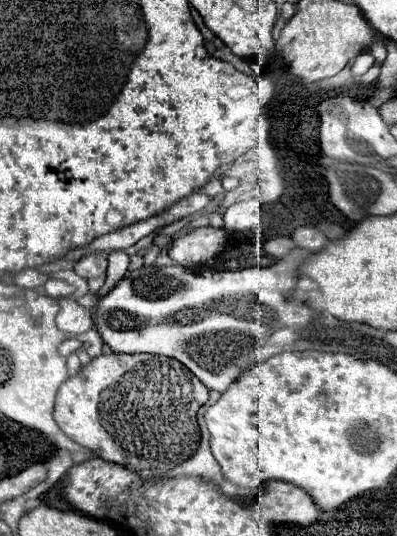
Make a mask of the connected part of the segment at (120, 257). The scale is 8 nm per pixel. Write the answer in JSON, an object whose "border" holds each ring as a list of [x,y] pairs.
{"border":[[[112,252],[110,258],[108,258],[108,274],[106,274],[106,282],[104,286],[96,292],[98,298],[106,296],[126,274],[126,266],[128,266],[128,256],[124,252]]]}

